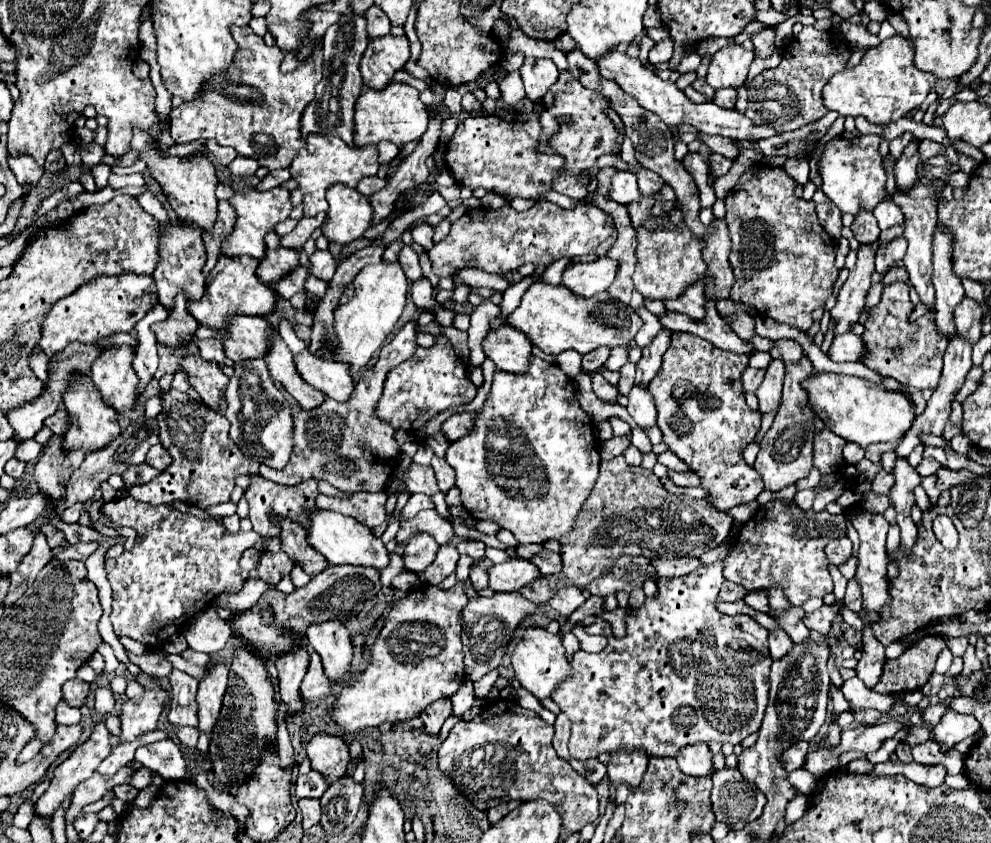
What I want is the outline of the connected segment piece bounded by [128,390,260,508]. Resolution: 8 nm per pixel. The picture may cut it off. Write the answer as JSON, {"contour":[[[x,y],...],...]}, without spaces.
{"contour":[[[168,390],[162,398],[162,412],[156,416],[160,426],[160,444],[172,454],[174,462],[148,484],[132,486],[128,494],[138,501],[154,505],[182,500],[198,508],[208,508],[220,502],[230,502],[234,478],[240,474],[256,474],[260,463],[244,456],[240,448],[236,448],[228,436],[230,424],[222,414],[194,402],[188,394],[178,390]]]}

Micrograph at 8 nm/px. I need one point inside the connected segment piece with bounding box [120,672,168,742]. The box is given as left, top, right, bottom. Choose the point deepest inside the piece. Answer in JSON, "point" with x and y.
{"point":[140,714]}

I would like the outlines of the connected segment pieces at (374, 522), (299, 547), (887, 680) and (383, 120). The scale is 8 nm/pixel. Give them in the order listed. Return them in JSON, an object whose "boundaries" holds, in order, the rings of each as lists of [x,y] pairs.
{"boundaries":[[[[358,492],[358,496],[350,498],[336,498],[336,496],[324,496],[320,494],[316,498],[316,506],[322,510],[340,512],[344,516],[352,516],[358,522],[366,524],[368,528],[376,528],[386,520],[384,504],[386,504],[384,492]]],[[[278,518],[278,520],[282,528],[280,532],[282,550],[290,556],[290,560],[310,576],[316,576],[318,572],[322,572],[328,566],[328,562],[320,552],[312,550],[312,546],[306,542],[304,528],[288,518]]],[[[926,636],[914,646],[910,646],[898,660],[888,660],[880,682],[874,686],[880,694],[898,694],[922,688],[930,674],[938,654],[946,648],[940,636]]],[[[392,82],[388,88],[382,88],[380,92],[376,90],[364,90],[360,98],[356,100],[354,106],[354,144],[364,146],[364,144],[378,144],[380,140],[390,140],[396,146],[408,144],[412,140],[418,140],[428,126],[428,112],[426,106],[418,98],[418,90],[404,84],[404,82]]]]}

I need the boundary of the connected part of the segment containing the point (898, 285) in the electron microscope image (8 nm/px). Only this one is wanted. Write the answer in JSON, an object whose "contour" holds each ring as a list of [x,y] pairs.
{"contour":[[[894,282],[884,286],[880,302],[870,310],[866,322],[864,322],[864,364],[872,370],[876,370],[880,376],[894,378],[900,384],[918,388],[918,390],[936,390],[936,384],[940,380],[940,368],[942,368],[942,356],[948,340],[936,332],[936,322],[932,312],[926,312],[916,322],[910,322],[910,314],[914,310],[914,304],[908,298],[908,286],[904,282]]]}

